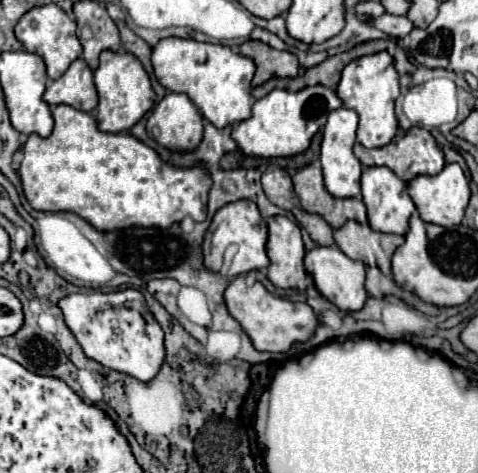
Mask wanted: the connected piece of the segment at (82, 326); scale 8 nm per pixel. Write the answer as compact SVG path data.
M127 288L117 292L69 294L57 304L63 312L65 324L77 338L85 356L99 364L149 382L163 364L163 330L151 316L145 298L139 290Z

